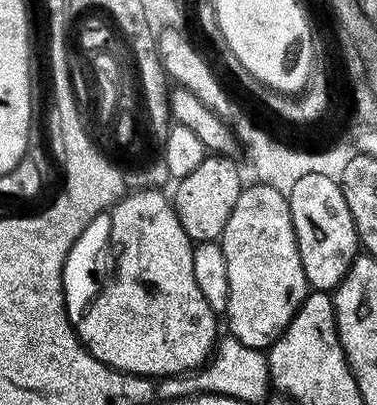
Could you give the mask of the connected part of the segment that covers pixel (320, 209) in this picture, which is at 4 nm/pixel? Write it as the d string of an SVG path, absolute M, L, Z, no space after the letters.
M304 175L296 180L287 202L308 286L315 291L334 291L361 249L340 182L324 175Z

